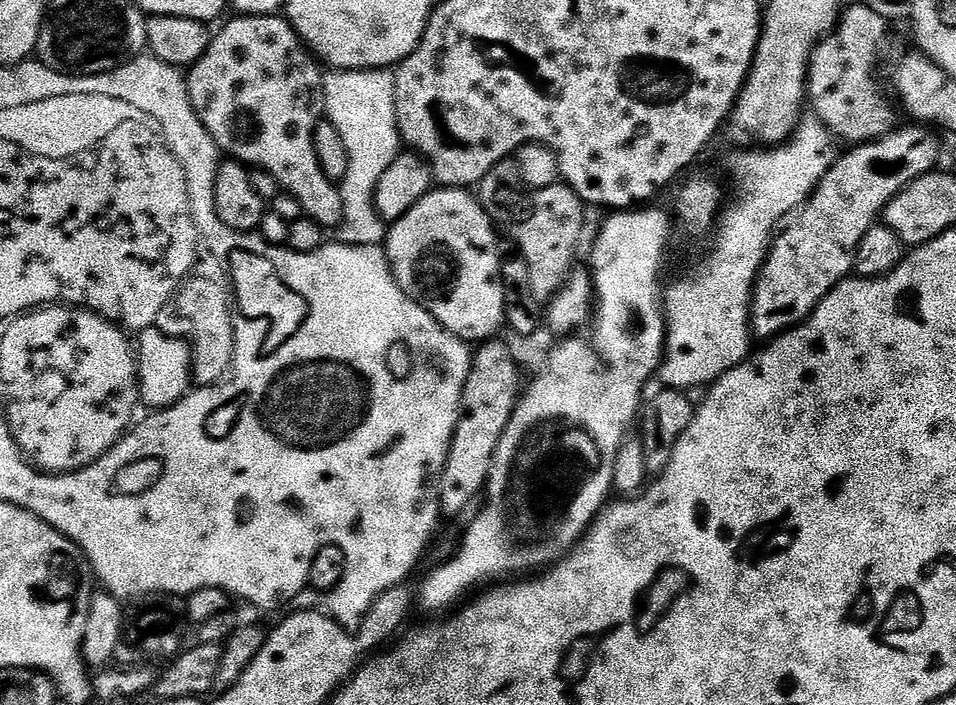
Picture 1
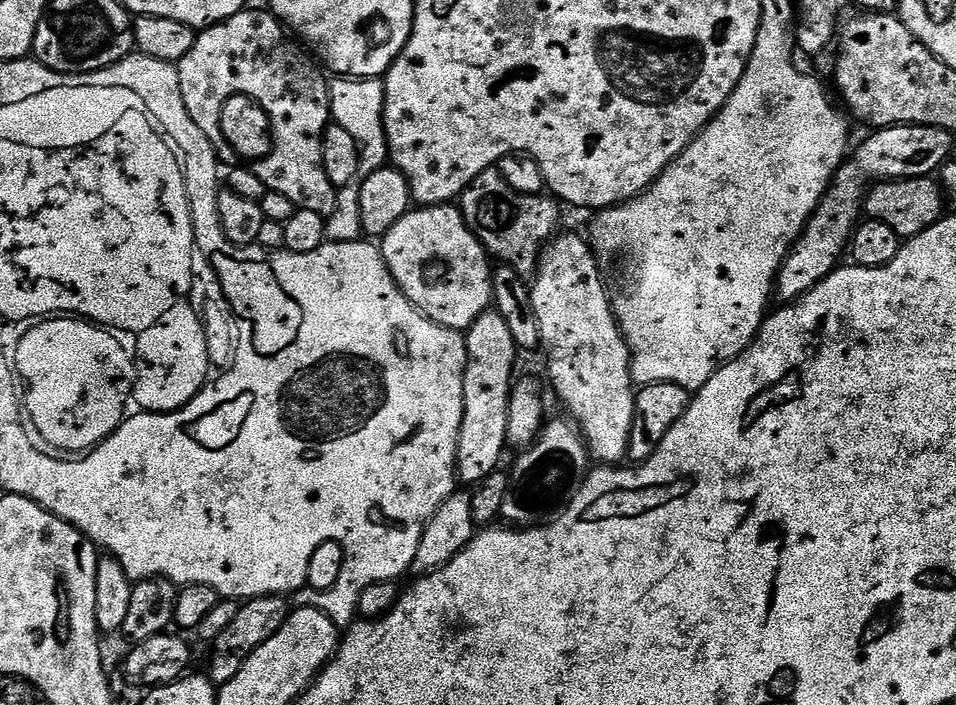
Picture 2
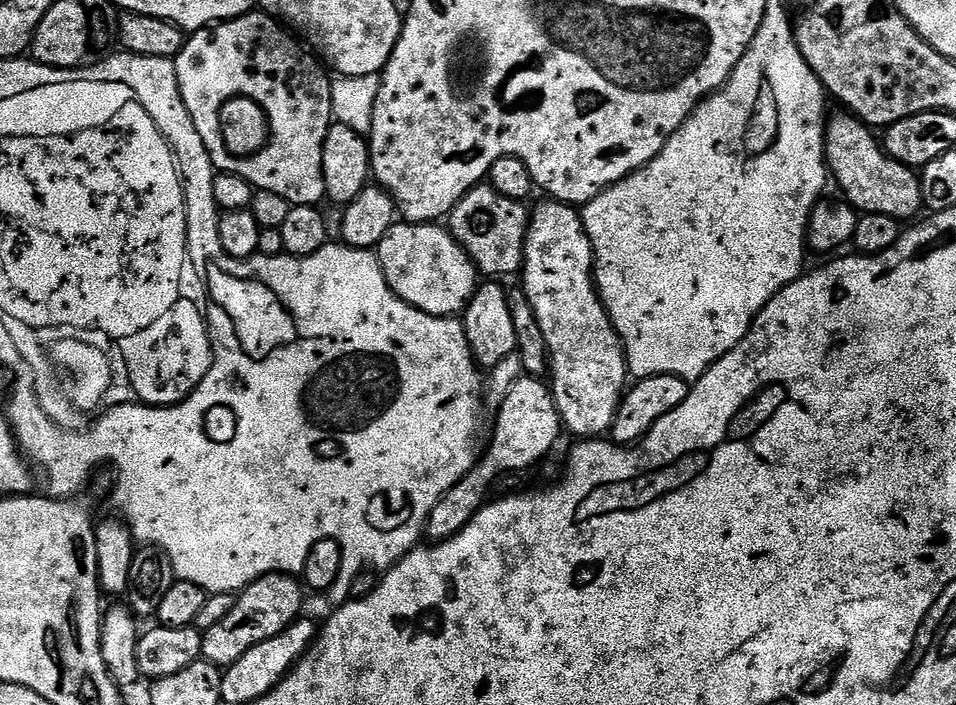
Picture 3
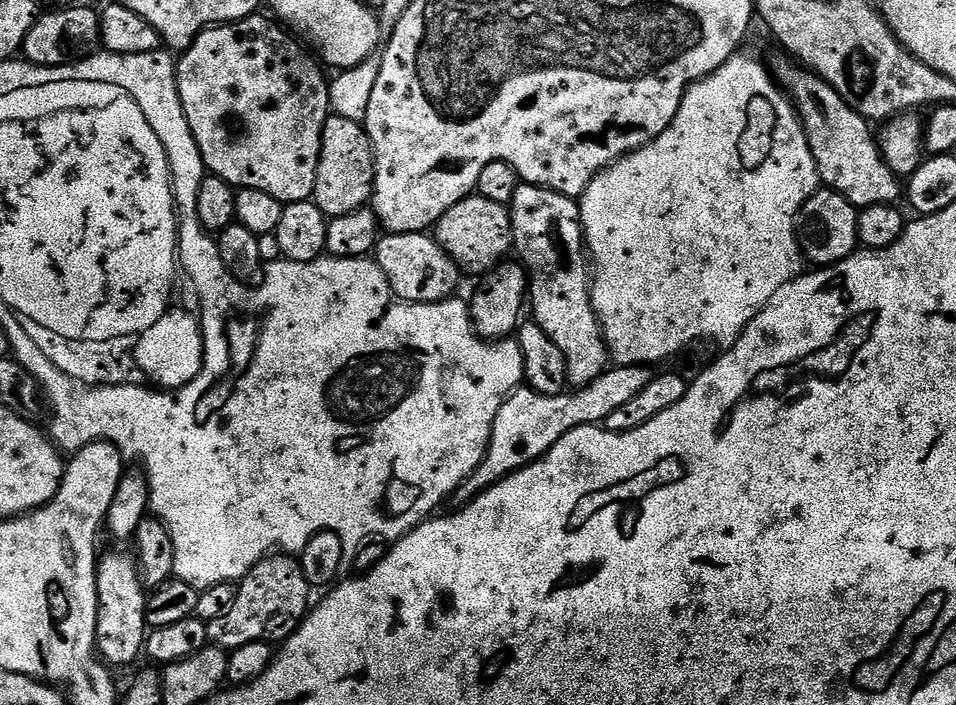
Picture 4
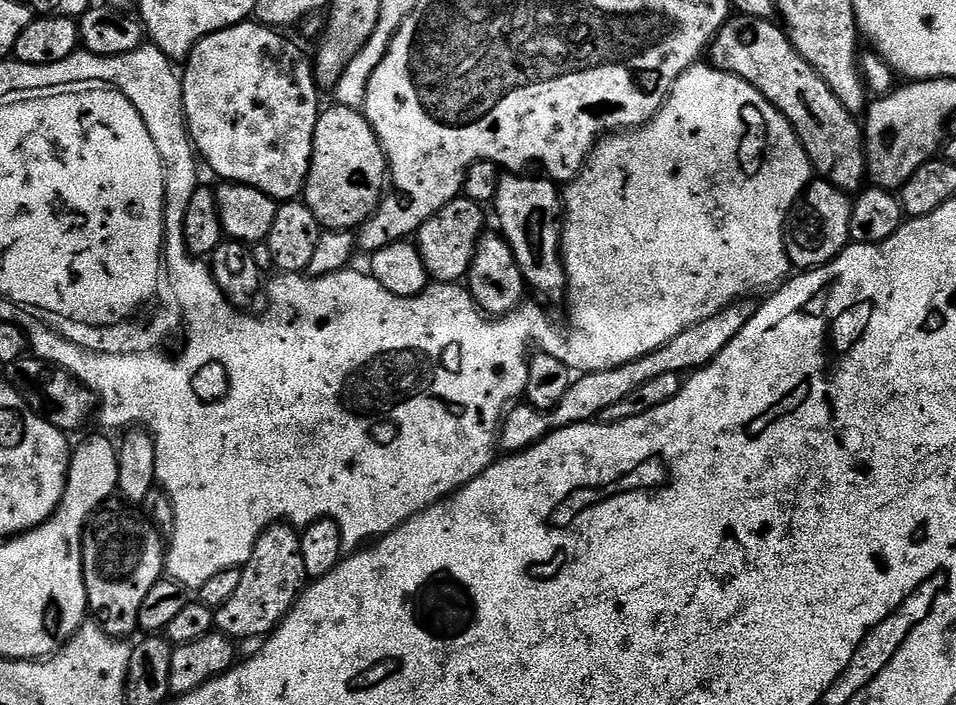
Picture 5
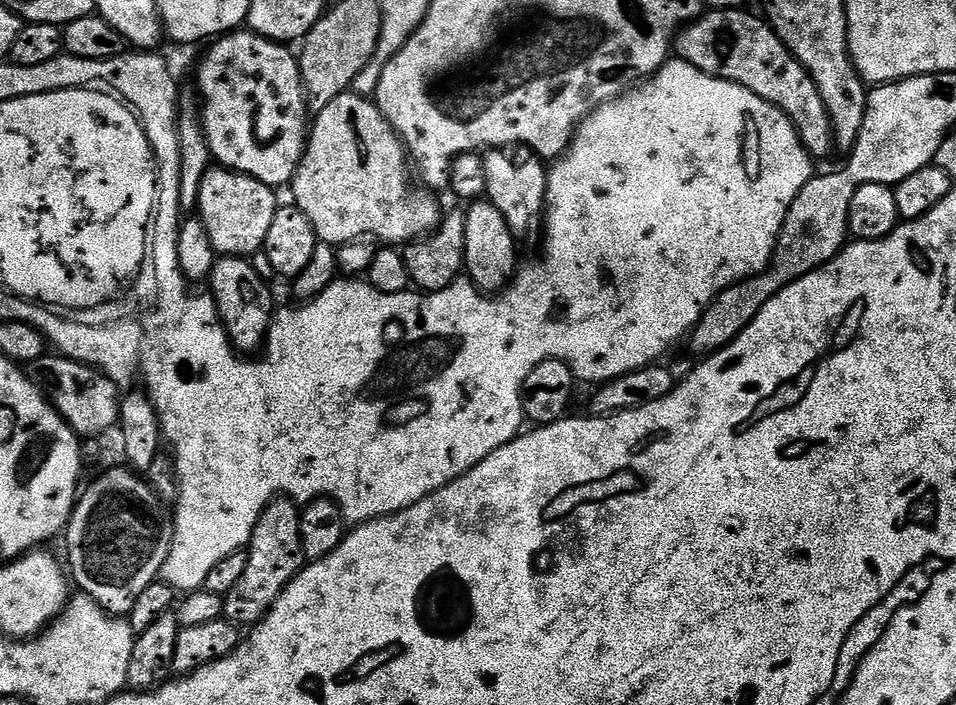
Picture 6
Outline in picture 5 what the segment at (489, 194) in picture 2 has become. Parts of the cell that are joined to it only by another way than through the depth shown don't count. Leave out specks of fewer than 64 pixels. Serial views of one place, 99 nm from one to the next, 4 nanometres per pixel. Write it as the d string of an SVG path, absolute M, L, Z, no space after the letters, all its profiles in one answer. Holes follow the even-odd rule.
M452 200L416 231L414 243L429 277L437 284L460 284L472 268L476 244L486 231L485 209L473 200Z

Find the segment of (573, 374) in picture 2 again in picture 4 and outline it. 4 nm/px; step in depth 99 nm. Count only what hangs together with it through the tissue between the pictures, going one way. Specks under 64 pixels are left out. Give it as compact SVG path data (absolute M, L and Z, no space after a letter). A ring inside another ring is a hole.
M521 183L519 184L516 189L514 190L514 196L512 198L512 202L510 205L510 217L512 220L512 246L515 252L515 255L520 255L518 257L519 263L522 265L525 273L526 273L526 300L527 303L530 305L530 312L532 308L532 316L531 319L534 321L535 324L539 326L542 330L546 330L546 334L550 338L550 342L554 342L554 346L558 346L558 350L562 352L562 358L565 359L566 364L566 370L568 371L568 383L571 385L573 389L577 388L584 388L586 385L588 385L590 382L594 382L594 378L598 378L601 376L605 370L609 367L610 364L610 353L608 350L607 345L604 343L604 334L600 331L600 323L596 320L596 312L592 308L592 298L590 295L590 264L589 261L586 259L586 245L584 242L584 229L580 227L580 206L579 203L573 197L571 196L563 196L562 194L558 194L557 192L550 191L549 188L539 188L536 184L525 184Z

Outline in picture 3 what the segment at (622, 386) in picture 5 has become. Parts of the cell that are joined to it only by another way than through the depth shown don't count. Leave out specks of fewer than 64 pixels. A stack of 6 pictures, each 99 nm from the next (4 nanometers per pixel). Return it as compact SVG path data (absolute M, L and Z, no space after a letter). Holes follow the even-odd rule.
M521 377L509 388L500 409L496 412L496 425L492 428L492 441L489 442L488 449L485 452L483 449L482 455L467 474L438 501L434 510L430 510L430 518L426 525L426 536L429 541L439 542L458 535L468 525L470 518L474 518L474 514L478 514L478 510L489 499L488 491L499 476L504 476L507 472L524 472L527 468L534 467L559 442L562 423L551 391L547 387L540 388L541 381L537 377Z

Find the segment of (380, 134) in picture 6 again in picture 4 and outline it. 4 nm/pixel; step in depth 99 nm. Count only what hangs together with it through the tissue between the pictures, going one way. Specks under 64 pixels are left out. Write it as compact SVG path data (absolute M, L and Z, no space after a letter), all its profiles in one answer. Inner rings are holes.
M329 115L322 130L316 185L312 191L325 216L341 216L365 207L372 198L372 143L355 120Z

